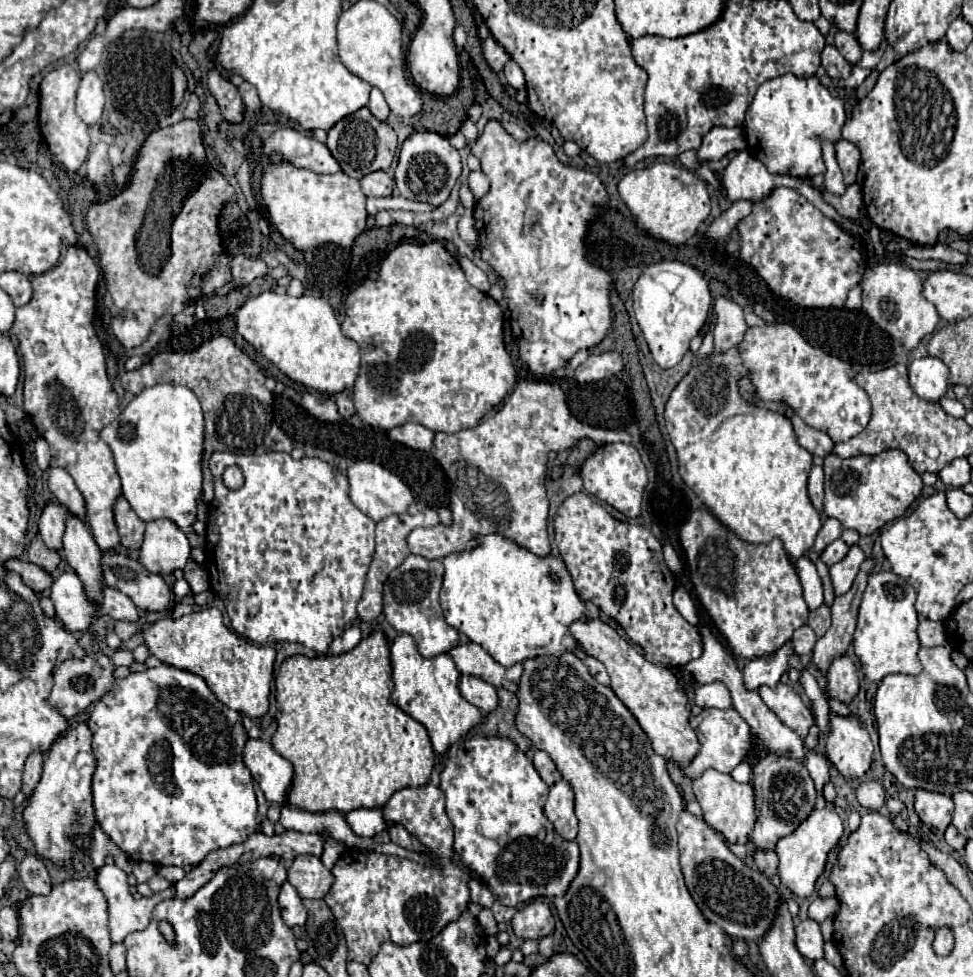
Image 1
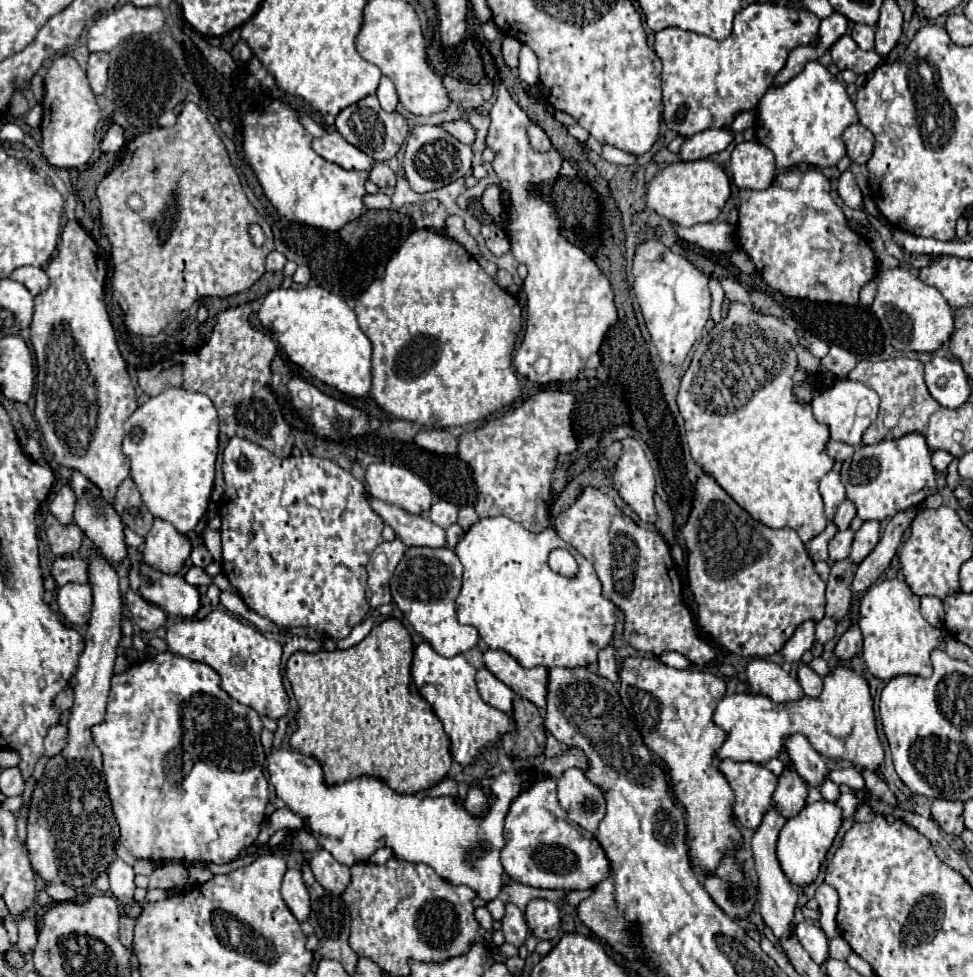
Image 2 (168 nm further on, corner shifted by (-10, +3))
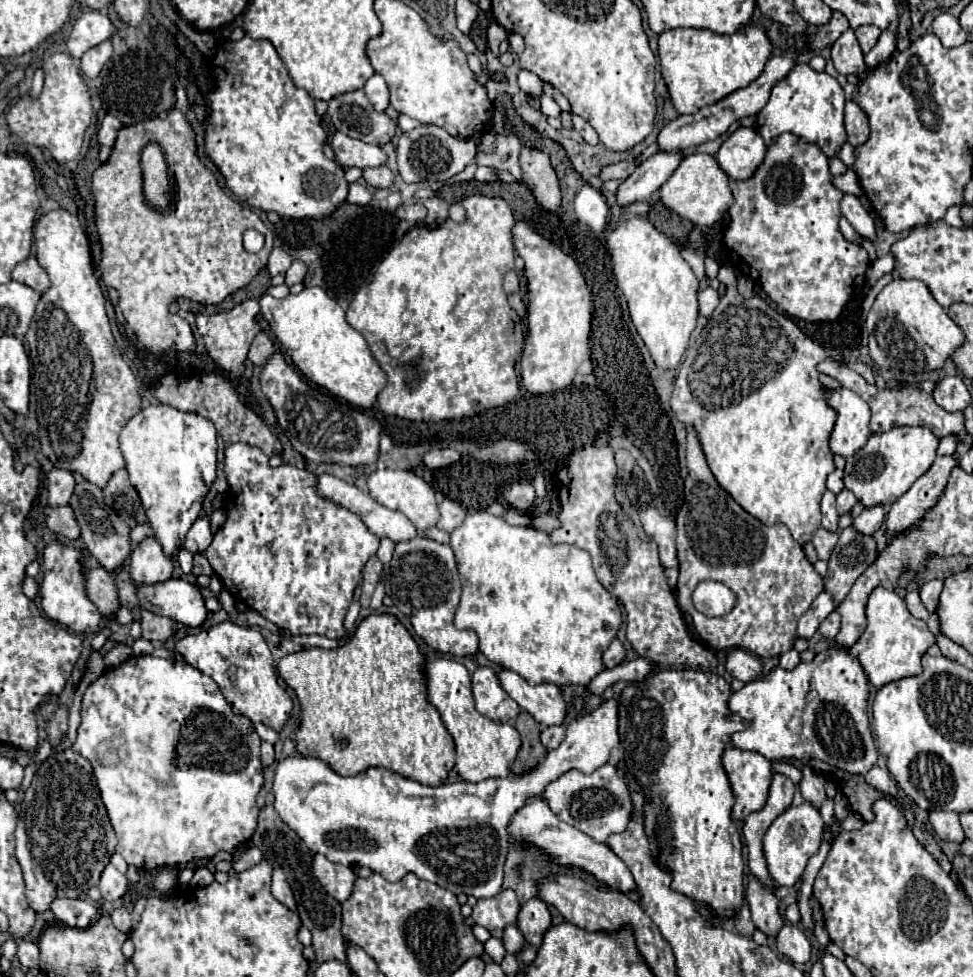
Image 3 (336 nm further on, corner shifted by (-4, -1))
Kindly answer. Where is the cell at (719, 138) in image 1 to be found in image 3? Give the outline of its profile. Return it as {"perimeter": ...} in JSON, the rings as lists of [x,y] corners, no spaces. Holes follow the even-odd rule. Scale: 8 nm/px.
{"perimeter":[[[682,150],[656,152],[654,156],[646,158],[636,168],[636,172],[620,184],[620,188],[616,192],[618,204],[628,206],[638,200],[648,200],[674,174],[674,170],[680,166],[682,158],[684,158]]]}

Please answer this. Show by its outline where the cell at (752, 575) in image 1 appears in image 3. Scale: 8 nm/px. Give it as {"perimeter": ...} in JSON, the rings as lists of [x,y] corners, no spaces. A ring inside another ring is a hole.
{"perimeter":[[[688,430],[688,456],[686,458],[688,458],[690,474],[686,478],[684,504],[676,516],[678,560],[680,560],[680,578],[676,586],[678,606],[692,616],[696,634],[702,638],[702,642],[706,642],[716,652],[728,652],[732,648],[740,648],[760,658],[780,656],[794,646],[794,638],[796,638],[794,632],[796,632],[798,618],[810,608],[816,596],[824,590],[822,576],[806,560],[802,546],[790,536],[784,524],[764,526],[760,520],[756,520],[746,510],[742,510],[724,488],[720,488],[720,484],[716,482],[716,478],[712,476],[706,464],[706,458],[702,454],[696,434],[690,430]],[[704,580],[718,580],[736,594],[736,604],[728,614],[720,618],[708,618],[694,608],[692,592]]]}

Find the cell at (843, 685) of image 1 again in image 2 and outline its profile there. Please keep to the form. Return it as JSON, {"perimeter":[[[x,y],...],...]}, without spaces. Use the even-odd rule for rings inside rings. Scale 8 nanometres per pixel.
{"perimeter":[[[852,624],[838,640],[836,644],[836,656],[840,660],[850,660],[854,654],[858,654],[862,650],[862,632],[858,628],[858,624]]]}

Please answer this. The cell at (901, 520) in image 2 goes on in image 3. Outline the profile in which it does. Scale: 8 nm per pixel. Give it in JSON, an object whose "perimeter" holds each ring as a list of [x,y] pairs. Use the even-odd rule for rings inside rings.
{"perimeter":[[[938,456],[930,470],[920,476],[900,500],[892,504],[890,512],[886,514],[886,540],[892,540],[914,522],[920,522],[926,512],[940,502],[954,466],[954,456]]]}

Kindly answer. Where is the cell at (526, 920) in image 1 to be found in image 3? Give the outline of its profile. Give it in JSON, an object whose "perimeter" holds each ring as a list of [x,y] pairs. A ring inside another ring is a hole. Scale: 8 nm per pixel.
{"perimeter":[[[532,898],[528,900],[518,914],[516,926],[520,928],[520,932],[524,934],[526,942],[532,946],[540,946],[544,940],[546,930],[552,926],[552,918],[548,912],[548,906],[540,900],[540,898]]]}

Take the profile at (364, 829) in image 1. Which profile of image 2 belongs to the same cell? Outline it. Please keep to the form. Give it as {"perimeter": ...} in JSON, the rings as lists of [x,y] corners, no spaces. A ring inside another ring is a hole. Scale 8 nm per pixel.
{"perimeter":[[[570,746],[554,758],[532,758],[512,770],[484,776],[478,784],[492,802],[486,804],[482,816],[472,816],[464,808],[462,798],[400,794],[376,776],[360,776],[344,784],[326,784],[318,760],[294,750],[276,750],[266,760],[276,794],[284,800],[286,808],[304,820],[304,830],[340,864],[352,866],[366,862],[378,848],[386,846],[394,858],[428,864],[440,878],[448,880],[448,884],[464,884],[486,902],[494,900],[502,890],[504,868],[500,864],[500,852],[504,848],[504,818],[512,800],[520,796],[534,778],[560,778],[572,766],[588,768],[588,758],[576,746]]]}

